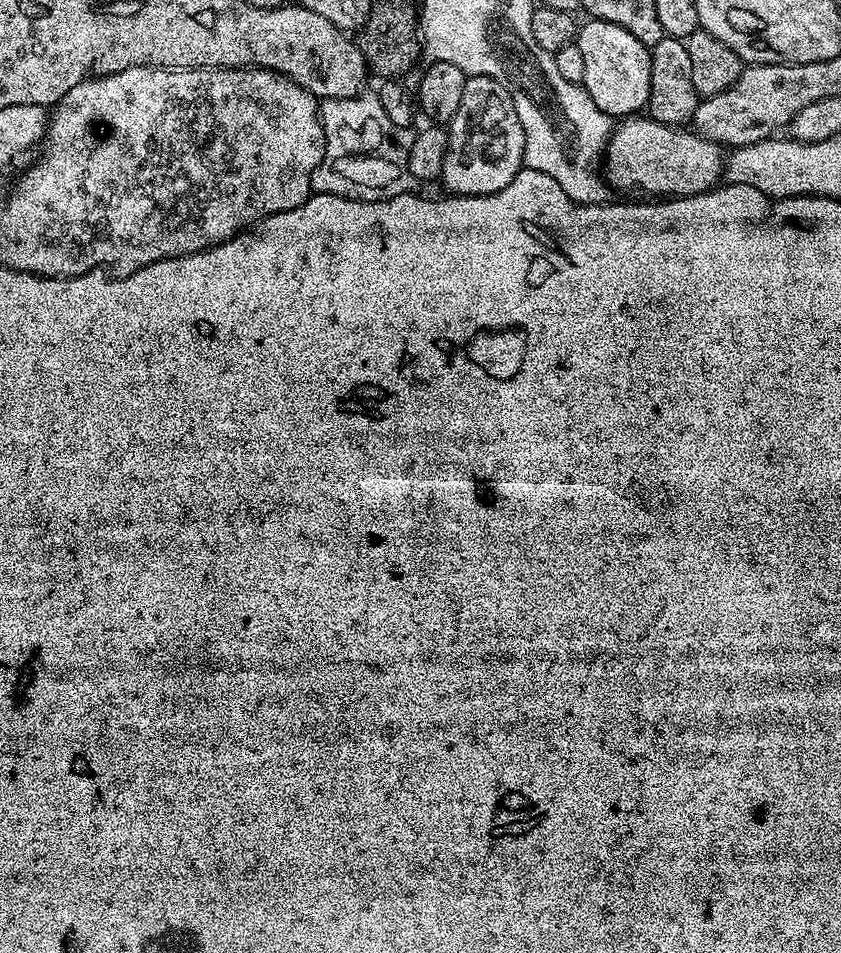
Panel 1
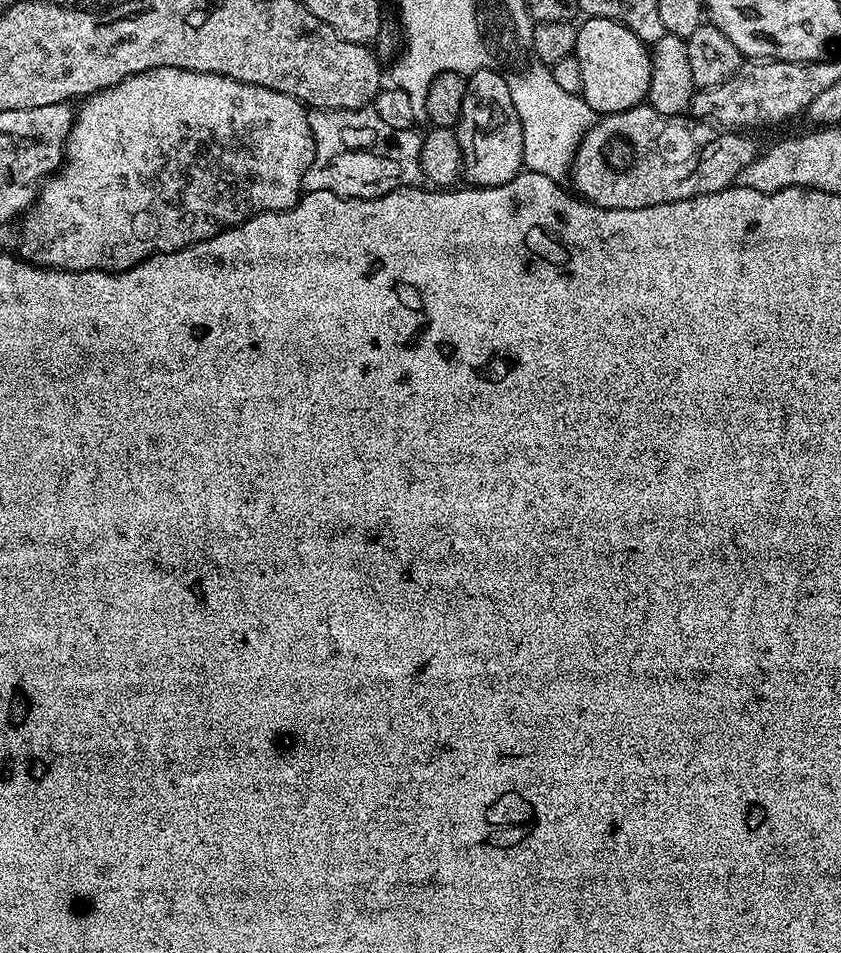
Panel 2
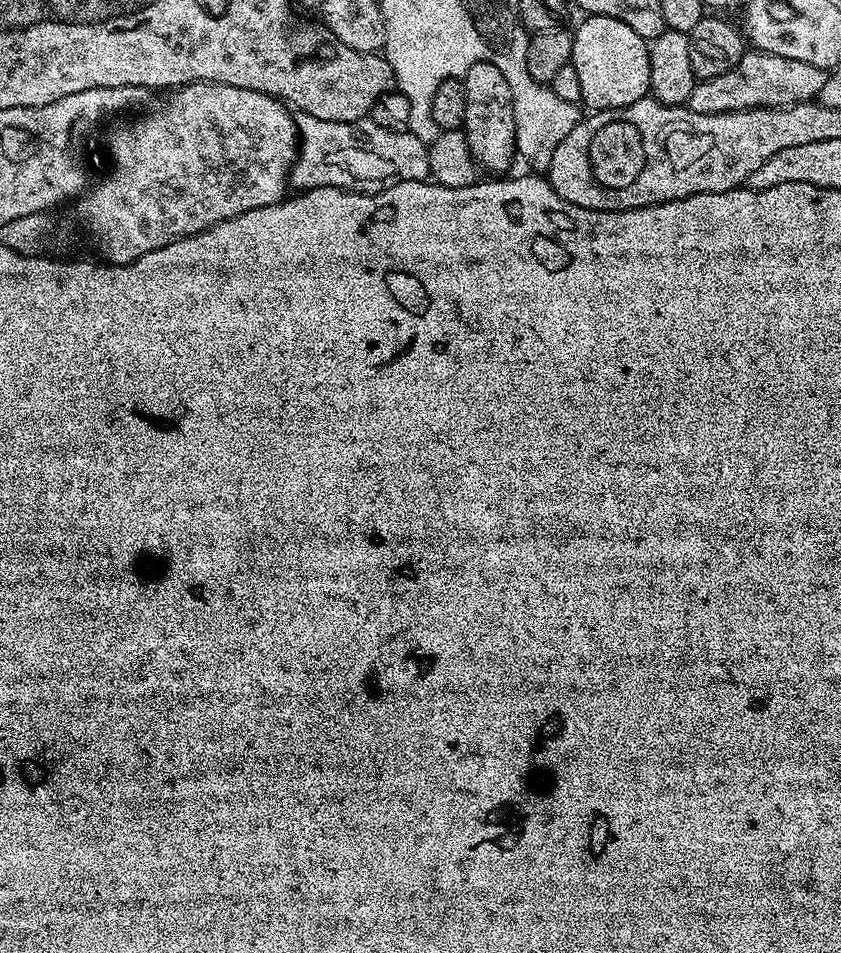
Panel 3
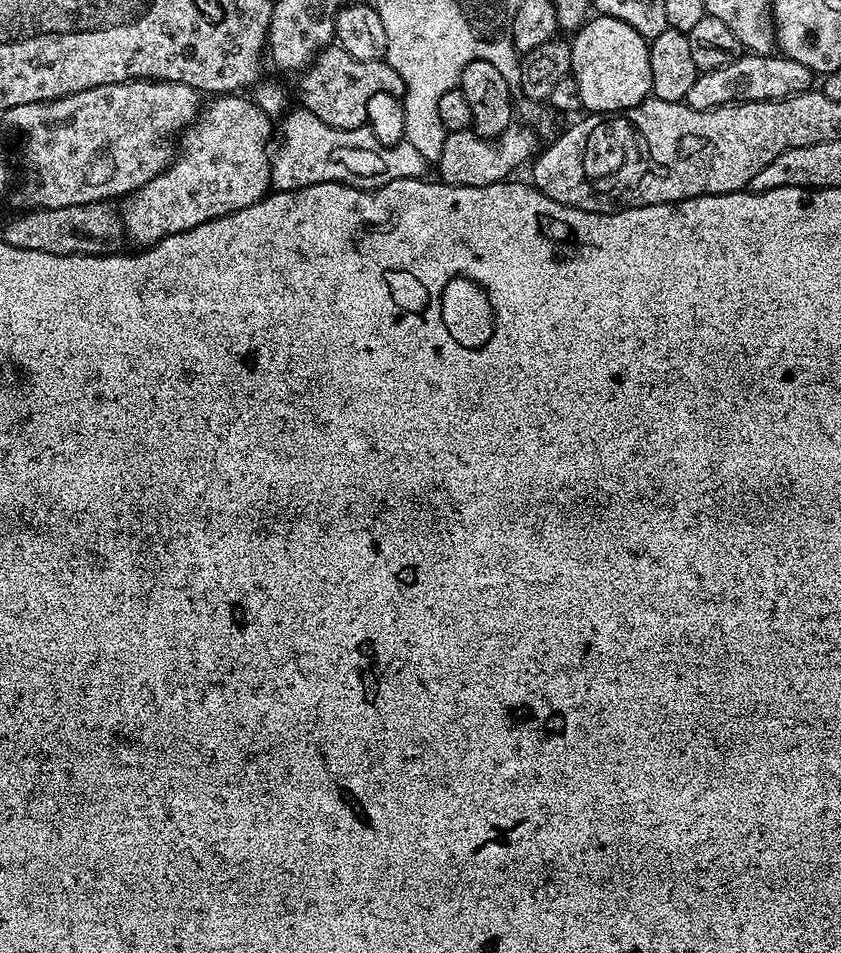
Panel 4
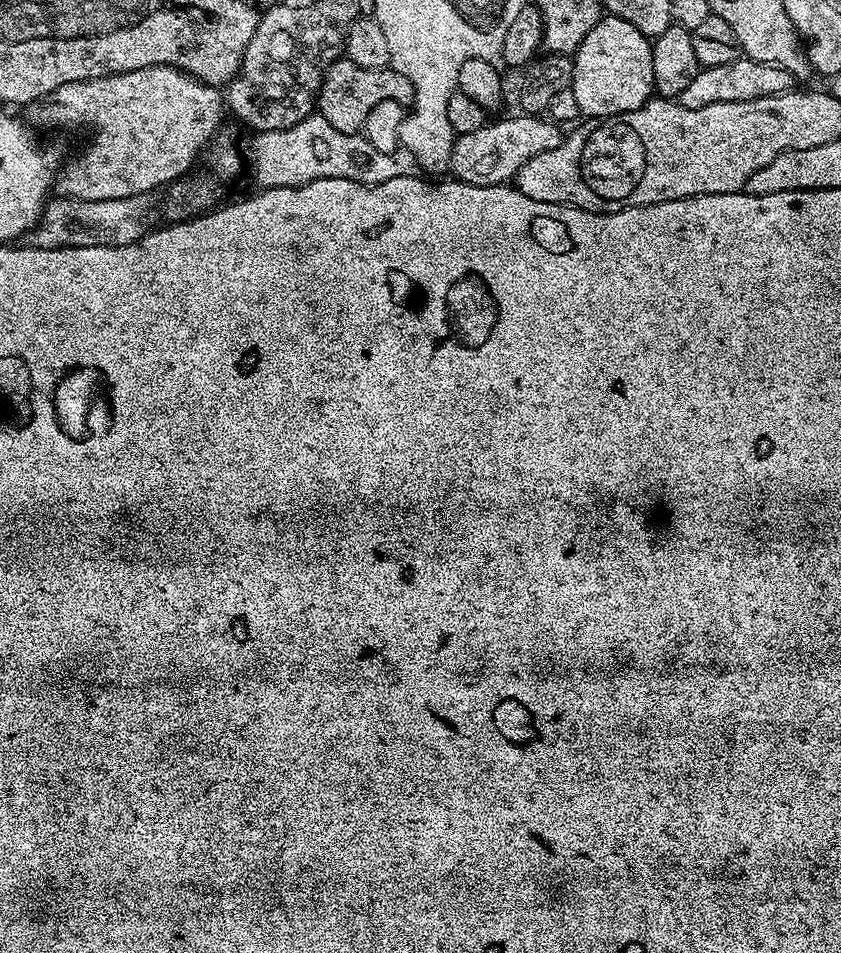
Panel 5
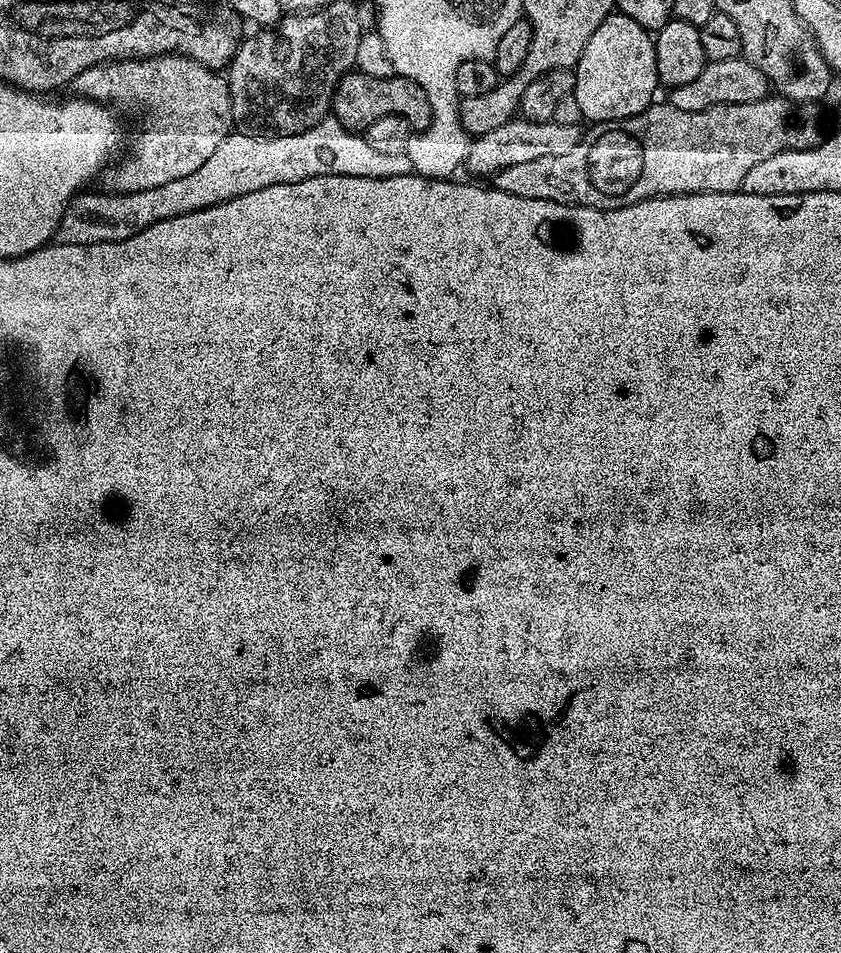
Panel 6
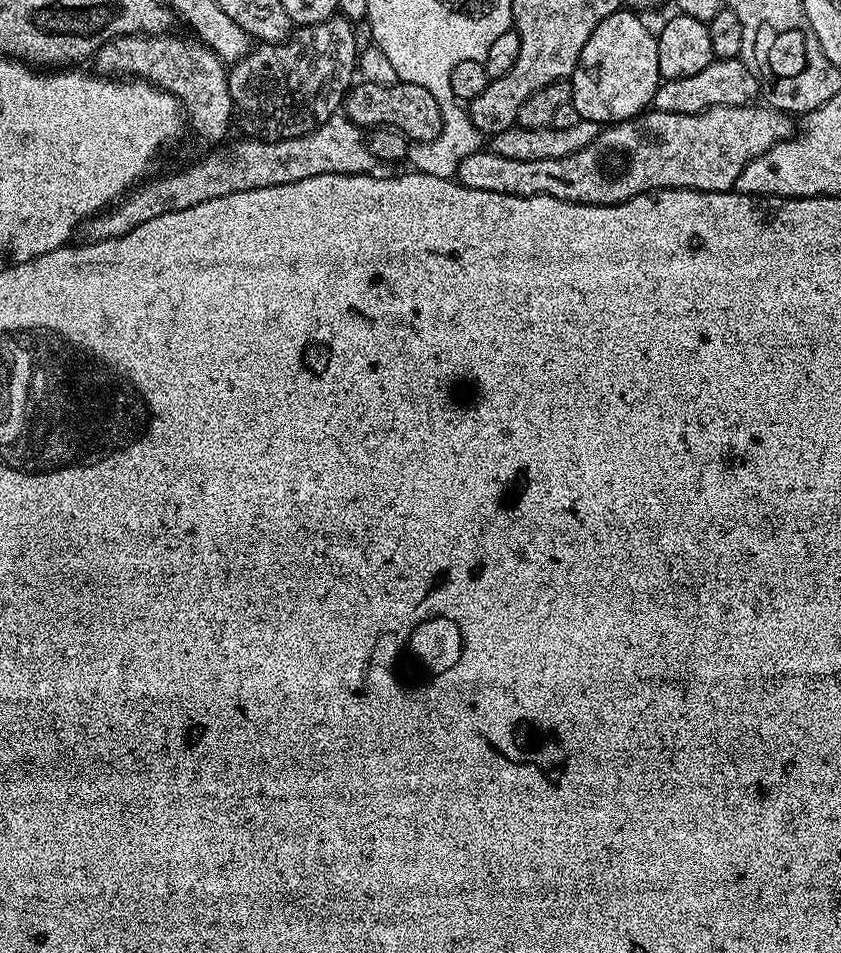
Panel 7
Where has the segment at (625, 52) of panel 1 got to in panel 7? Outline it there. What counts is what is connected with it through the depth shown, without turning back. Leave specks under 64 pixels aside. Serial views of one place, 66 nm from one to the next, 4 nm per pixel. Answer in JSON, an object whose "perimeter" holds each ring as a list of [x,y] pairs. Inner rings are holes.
{"perimeter":[[[621,10],[602,18],[590,34],[578,66],[571,74],[572,105],[581,120],[589,120],[601,126],[620,124],[641,115],[656,96],[656,88],[662,82],[658,70],[657,33],[651,32],[637,13]]]}

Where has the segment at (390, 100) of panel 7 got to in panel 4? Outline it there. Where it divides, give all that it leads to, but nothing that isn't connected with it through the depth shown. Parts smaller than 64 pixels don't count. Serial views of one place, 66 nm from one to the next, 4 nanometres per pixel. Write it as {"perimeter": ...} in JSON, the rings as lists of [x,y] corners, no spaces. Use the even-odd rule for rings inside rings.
{"perimeter":[[[339,46],[325,48],[311,65],[311,72],[312,76],[301,75],[299,77],[299,79],[301,78],[299,103],[318,118],[322,118],[322,122],[326,122],[326,126],[334,126],[338,130],[354,130],[355,128],[365,127],[368,123],[366,105],[370,103],[370,98],[374,98],[374,94],[381,92],[398,97],[403,97],[404,94],[404,83],[398,74],[398,70],[391,68],[384,60],[359,60],[354,58]]]}

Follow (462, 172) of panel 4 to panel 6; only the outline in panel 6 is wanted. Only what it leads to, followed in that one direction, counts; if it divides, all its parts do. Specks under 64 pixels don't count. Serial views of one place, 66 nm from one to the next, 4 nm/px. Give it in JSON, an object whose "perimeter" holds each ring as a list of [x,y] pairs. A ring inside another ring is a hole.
{"perimeter":[[[517,118],[498,126],[498,130],[490,130],[490,134],[475,137],[468,151],[466,168],[476,176],[488,178],[501,172],[506,166],[534,162],[534,158],[558,158],[558,154],[566,154],[573,146],[578,146],[581,135],[580,124],[562,126],[562,122],[554,122],[552,119],[546,122],[534,122]]]}

